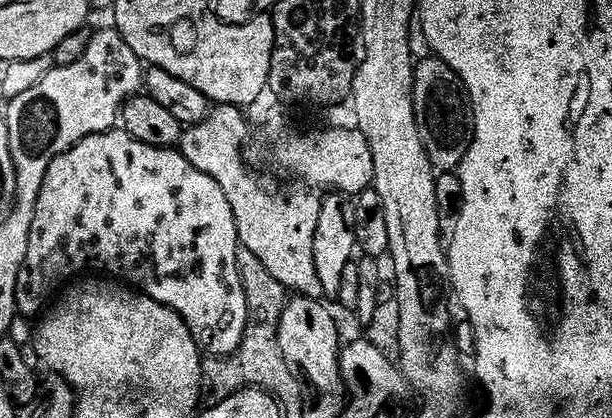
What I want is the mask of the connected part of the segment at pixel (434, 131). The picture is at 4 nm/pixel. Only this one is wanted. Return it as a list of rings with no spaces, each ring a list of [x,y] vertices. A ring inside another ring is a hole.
[[[428,57],[416,64],[413,69],[413,108],[415,109],[415,121],[419,129],[419,137],[423,141],[423,149],[431,161],[434,172],[453,173],[458,170],[467,157],[467,149],[473,144],[475,133],[475,113],[473,102],[463,85],[463,81],[442,59]]]

